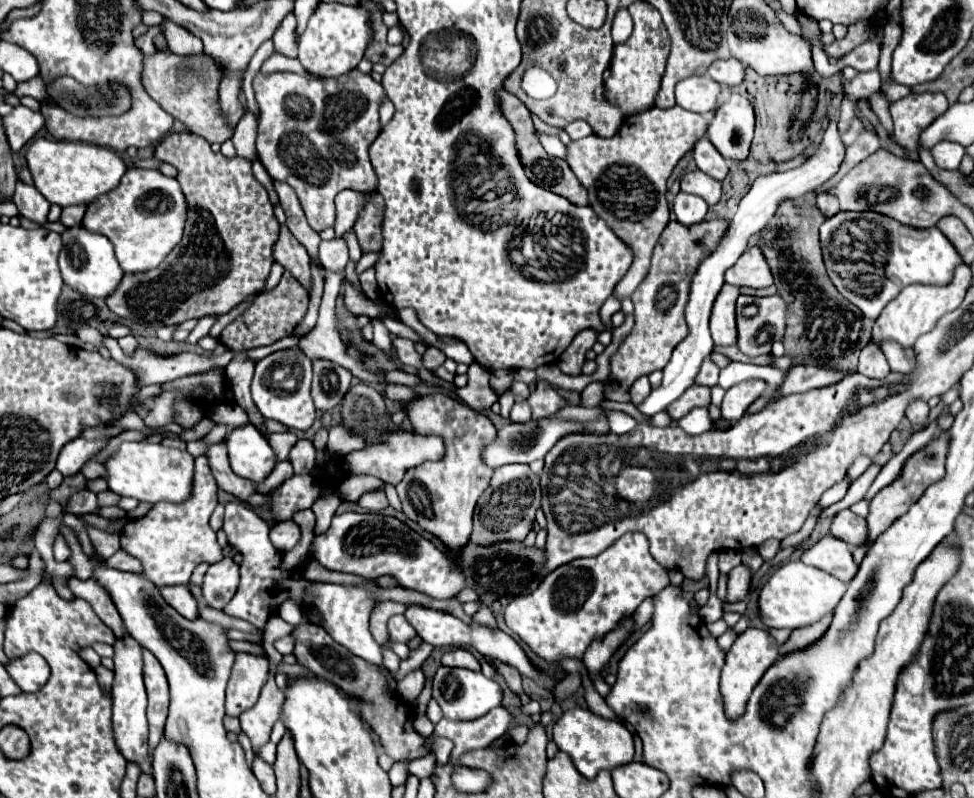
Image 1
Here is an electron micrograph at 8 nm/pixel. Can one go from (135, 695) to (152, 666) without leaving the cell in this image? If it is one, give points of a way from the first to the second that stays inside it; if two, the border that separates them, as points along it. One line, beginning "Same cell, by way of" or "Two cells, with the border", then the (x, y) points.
Two cells, with the border (144, 648), (143, 677), (148, 697), (148, 757), (151, 761)

